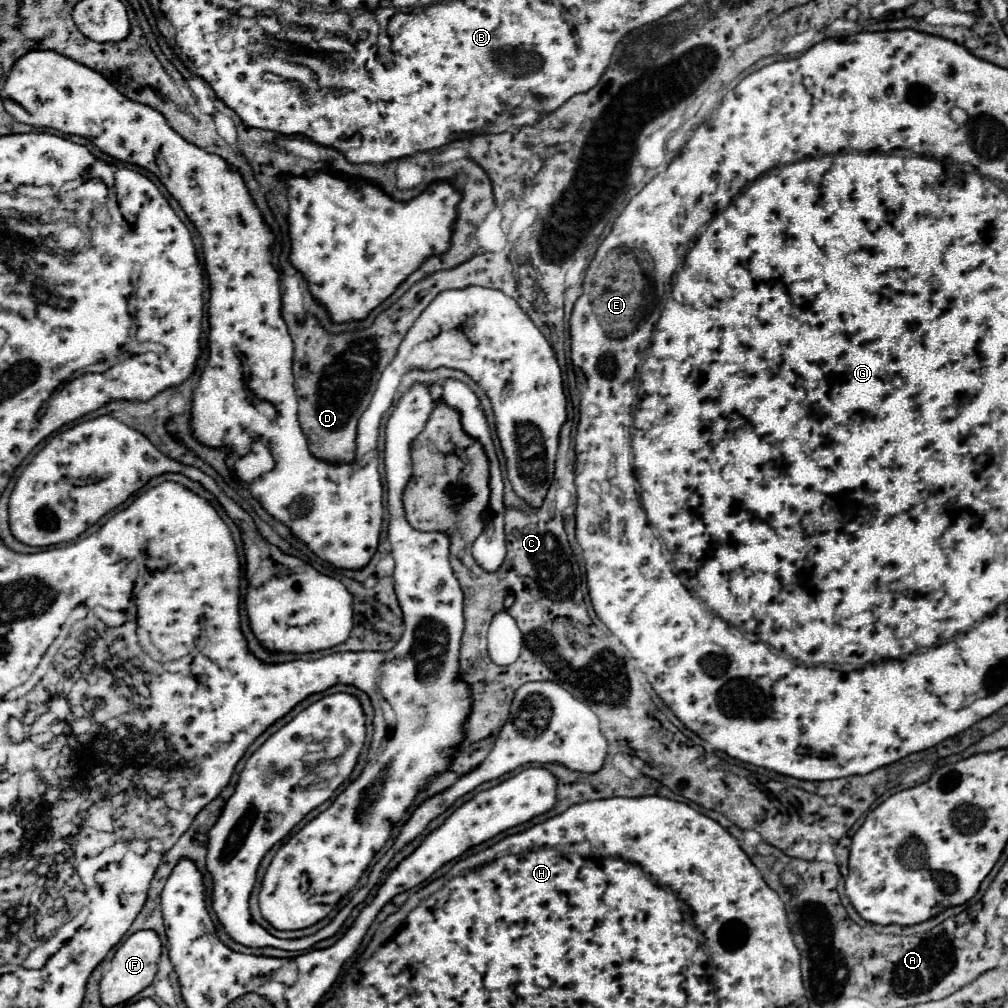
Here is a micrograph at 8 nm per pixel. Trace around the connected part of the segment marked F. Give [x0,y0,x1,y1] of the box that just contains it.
[100,930,160,1006]

